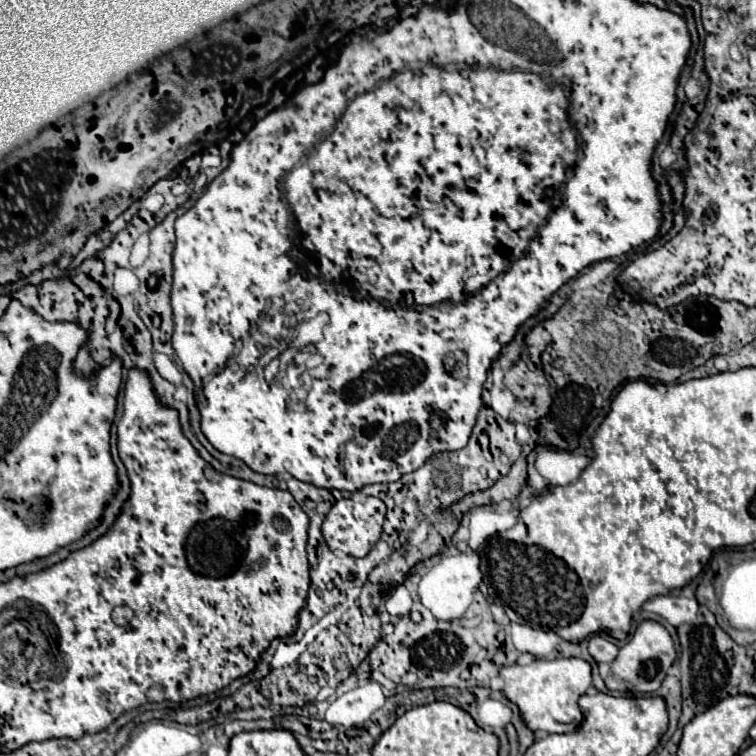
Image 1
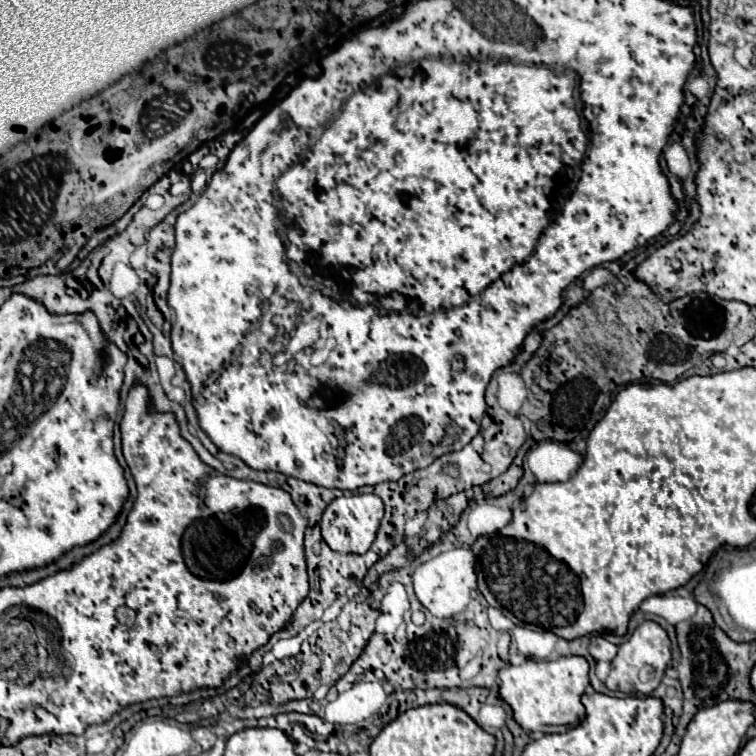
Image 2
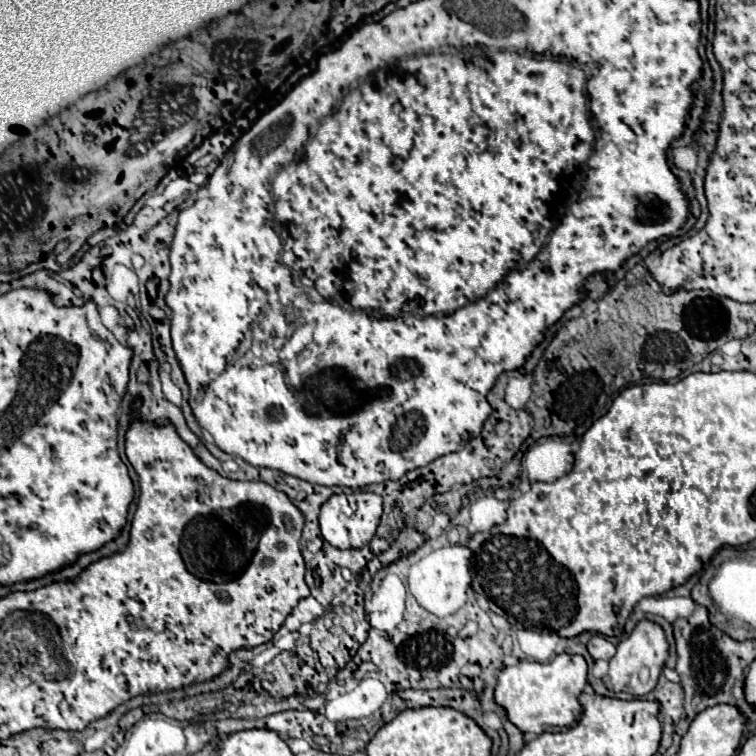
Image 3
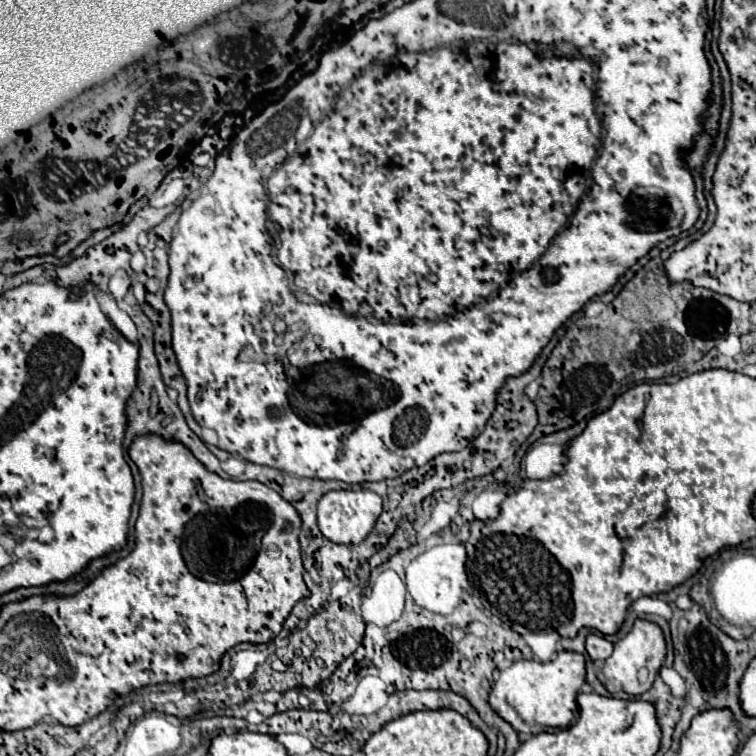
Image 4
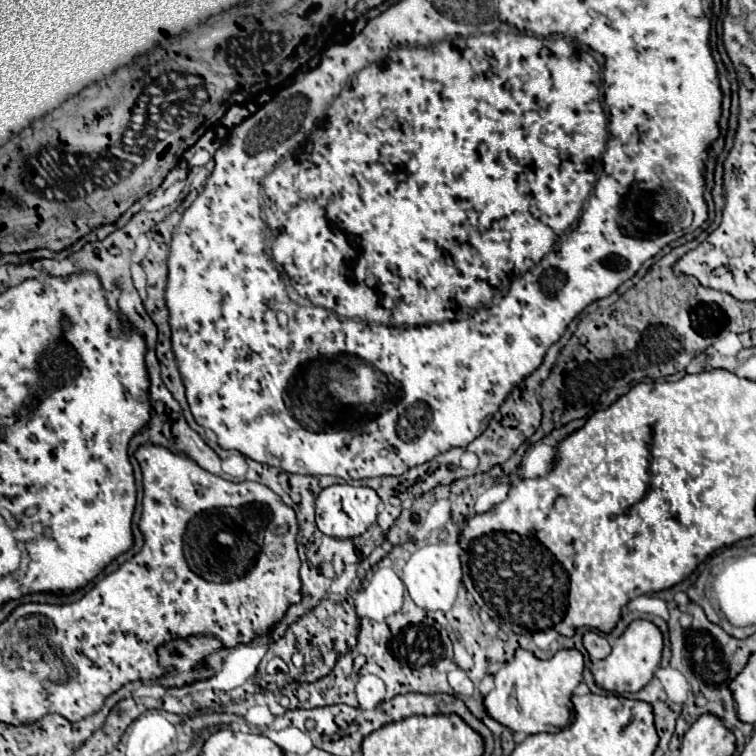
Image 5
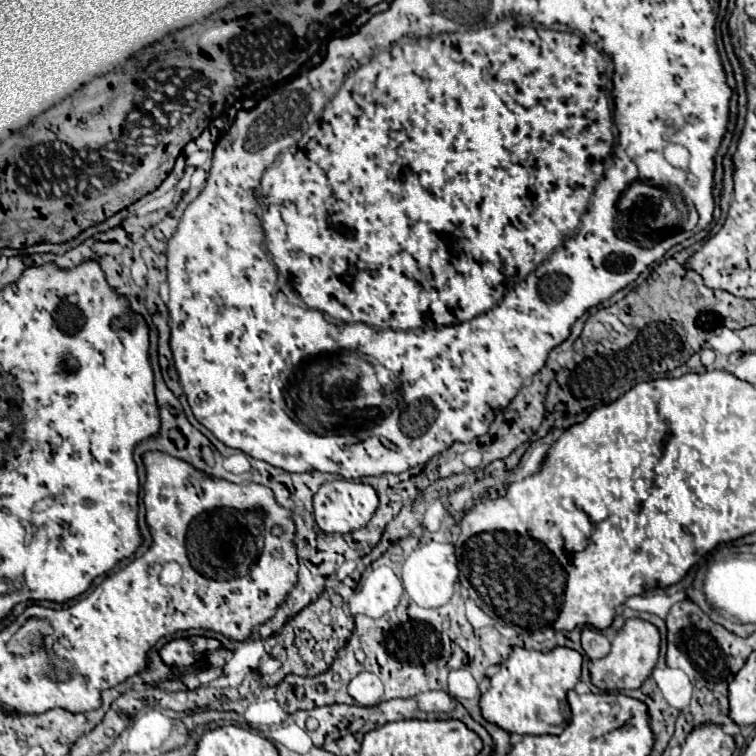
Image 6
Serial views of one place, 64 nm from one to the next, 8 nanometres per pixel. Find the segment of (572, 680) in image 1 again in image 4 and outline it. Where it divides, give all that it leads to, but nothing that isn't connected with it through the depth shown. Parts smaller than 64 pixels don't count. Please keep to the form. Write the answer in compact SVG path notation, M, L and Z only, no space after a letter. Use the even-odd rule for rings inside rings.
M558 652L558 656L550 662L534 662L534 660L516 660L512 666L500 672L494 682L488 704L492 710L506 720L516 732L540 734L556 728L566 728L576 718L578 704L576 694L578 688L586 680L584 656L578 652Z

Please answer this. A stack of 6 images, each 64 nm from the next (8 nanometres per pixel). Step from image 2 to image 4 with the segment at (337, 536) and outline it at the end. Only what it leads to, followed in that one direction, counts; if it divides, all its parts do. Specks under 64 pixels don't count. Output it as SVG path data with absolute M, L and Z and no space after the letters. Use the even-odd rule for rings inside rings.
M330 490L318 502L318 528L336 544L358 544L376 524L382 512L382 500L372 490Z

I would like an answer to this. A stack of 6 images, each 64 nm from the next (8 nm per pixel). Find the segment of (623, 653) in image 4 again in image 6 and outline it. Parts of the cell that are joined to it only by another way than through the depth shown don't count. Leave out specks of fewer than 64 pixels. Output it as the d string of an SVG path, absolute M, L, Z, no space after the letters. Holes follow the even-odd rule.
M630 618L630 620L626 620L626 624L620 628L616 638L612 640L612 650L608 652L608 656L590 662L592 684L598 686L600 690L640 688L640 684L650 676L658 656L660 656L660 632L658 632L658 628L646 620Z

